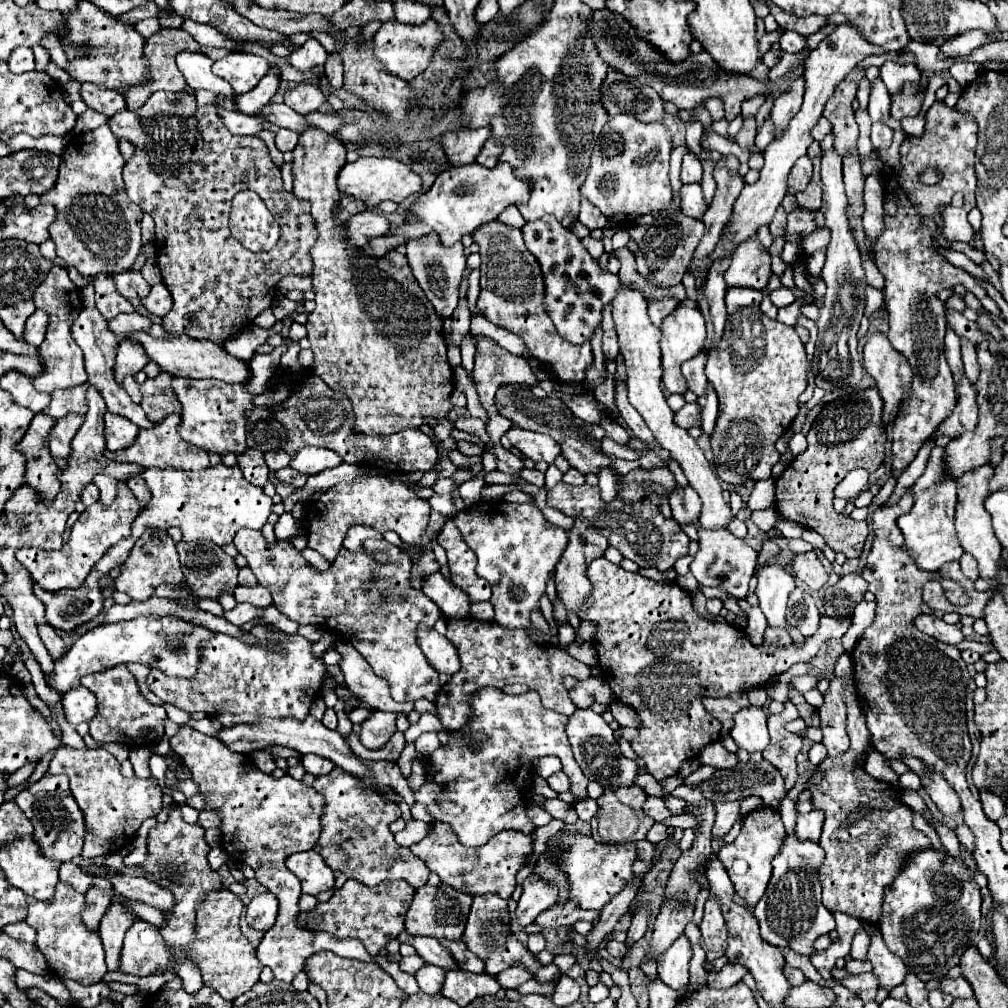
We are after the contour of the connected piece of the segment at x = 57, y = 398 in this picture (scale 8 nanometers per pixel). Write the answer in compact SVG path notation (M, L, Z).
M81 384L81 386L75 386L75 388L51 392L51 404L43 410L43 414L53 416L53 418L61 418L69 412L85 414L87 412L87 398L85 398L87 386L89 384Z

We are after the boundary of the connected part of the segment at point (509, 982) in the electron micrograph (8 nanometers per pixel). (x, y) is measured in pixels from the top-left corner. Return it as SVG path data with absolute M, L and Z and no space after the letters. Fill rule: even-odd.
M509 968L495 978L501 988L517 988L519 984L529 980L529 972L525 968Z

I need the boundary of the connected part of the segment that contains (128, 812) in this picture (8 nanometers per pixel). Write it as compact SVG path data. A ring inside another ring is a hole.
M63 746L51 760L49 774L69 776L71 794L85 818L83 858L107 856L117 852L115 848L129 846L143 820L155 818L163 808L163 788L153 778L125 778L119 772L119 762L107 750L75 750L71 746Z

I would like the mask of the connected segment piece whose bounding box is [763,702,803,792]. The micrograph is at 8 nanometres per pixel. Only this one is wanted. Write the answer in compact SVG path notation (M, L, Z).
M787 702L785 704L785 712L779 716L769 716L767 724L769 724L769 734L771 734L771 744L765 748L763 756L773 762L773 766L777 766L781 770L781 776L785 780L785 790L789 792L795 786L797 780L797 754L803 746L803 740L797 738L795 734L789 734L783 726L789 720L799 718L797 708Z

